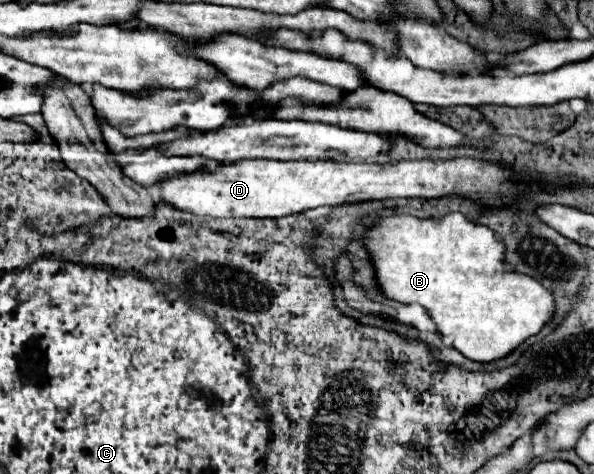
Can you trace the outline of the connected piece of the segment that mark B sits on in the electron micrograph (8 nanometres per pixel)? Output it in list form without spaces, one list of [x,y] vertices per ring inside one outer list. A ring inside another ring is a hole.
[[[448,214],[444,218],[420,220],[414,216],[390,216],[366,234],[368,252],[372,256],[378,284],[384,294],[404,304],[424,306],[436,322],[436,330],[450,338],[452,346],[466,358],[476,362],[492,362],[512,352],[528,336],[536,334],[554,312],[552,294],[532,276],[504,270],[504,244],[486,228],[472,224],[462,214]]]

